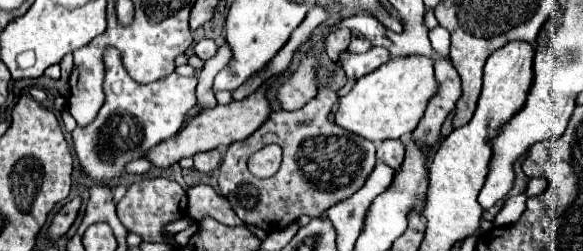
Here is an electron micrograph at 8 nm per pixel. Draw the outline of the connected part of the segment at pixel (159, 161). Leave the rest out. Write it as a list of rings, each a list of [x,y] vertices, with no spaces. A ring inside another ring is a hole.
[[[259,88],[257,92],[253,92],[249,98],[241,100],[241,102],[231,102],[227,106],[217,104],[215,108],[199,110],[193,118],[187,118],[187,124],[179,134],[159,142],[155,148],[151,148],[145,154],[145,158],[157,168],[169,168],[171,164],[179,162],[181,158],[195,156],[199,152],[207,152],[207,150],[213,150],[213,148],[227,148],[235,140],[245,140],[251,132],[255,132],[261,126],[261,122],[267,120],[269,112],[271,112],[271,108],[265,100],[263,88]]]

